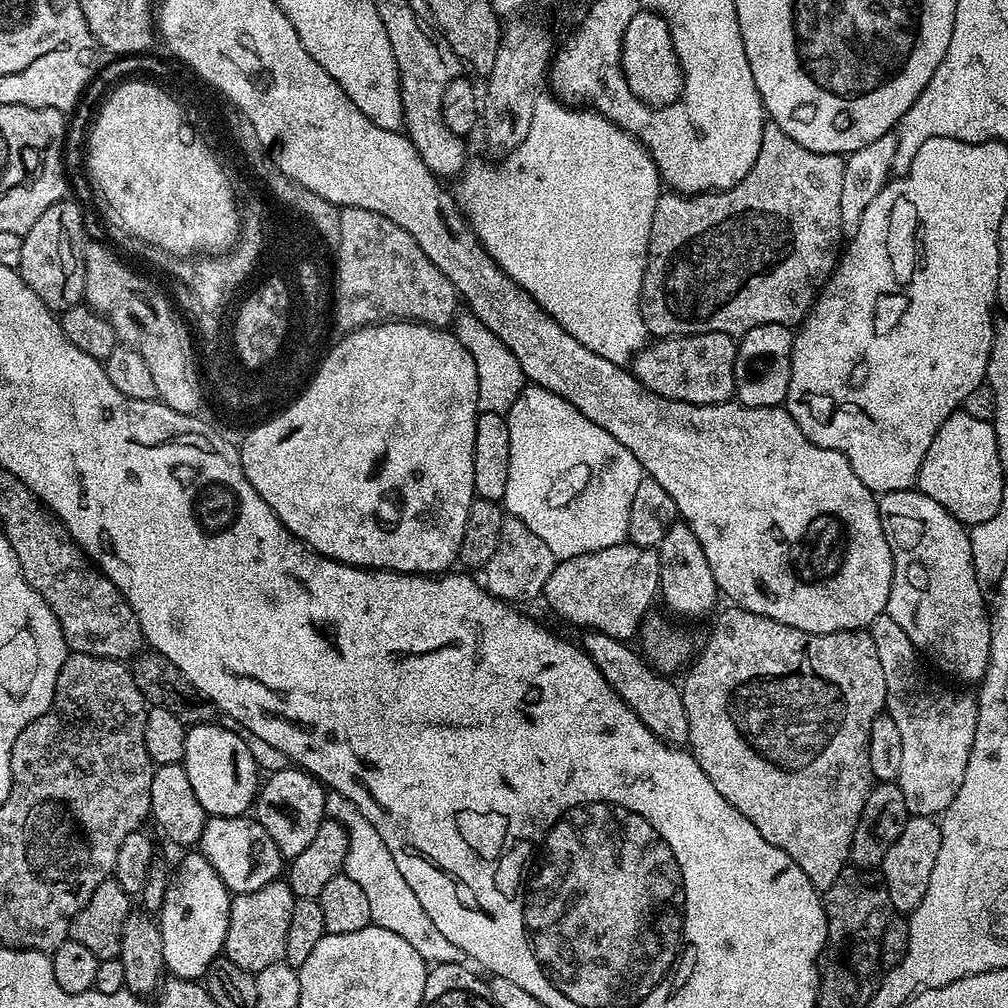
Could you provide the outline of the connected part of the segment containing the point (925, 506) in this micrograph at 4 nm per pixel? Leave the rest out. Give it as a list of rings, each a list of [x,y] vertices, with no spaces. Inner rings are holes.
[[[909,490],[907,492],[885,492],[879,497],[880,521],[882,530],[886,534],[886,542],[890,546],[892,555],[892,584],[888,588],[888,598],[886,601],[886,614],[902,626],[902,631],[906,638],[915,646],[917,653],[921,657],[929,656],[938,667],[944,672],[949,672],[952,676],[957,676],[960,680],[983,681],[984,671],[988,668],[990,662],[990,634],[992,633],[992,621],[990,619],[989,609],[984,609],[984,596],[978,578],[974,574],[974,558],[970,554],[970,538],[968,537],[968,528],[961,524],[960,521],[952,517],[949,512],[934,498],[930,498],[925,492],[919,490]]]

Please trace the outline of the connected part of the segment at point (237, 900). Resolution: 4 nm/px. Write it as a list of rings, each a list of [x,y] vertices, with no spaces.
[[[284,878],[262,886],[262,890],[235,893],[226,926],[223,955],[234,962],[234,966],[242,966],[242,970],[253,974],[266,970],[266,966],[281,963],[286,950],[286,930],[290,930],[290,913],[294,911],[296,900]]]

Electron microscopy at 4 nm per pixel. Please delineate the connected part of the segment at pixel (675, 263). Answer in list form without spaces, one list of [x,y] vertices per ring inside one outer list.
[[[768,122],[762,130],[762,146],[750,174],[742,178],[725,192],[683,192],[665,191],[656,204],[654,222],[650,226],[650,242],[648,243],[648,265],[644,271],[644,285],[640,295],[640,309],[644,325],[653,337],[693,336],[694,334],[710,334],[721,332],[733,338],[739,338],[754,330],[754,326],[767,324],[786,324],[796,326],[803,321],[816,303],[820,289],[828,283],[828,277],[835,270],[838,257],[842,252],[842,241],[845,239],[842,230],[842,174],[845,157],[840,154],[822,154],[814,150],[806,150],[806,146],[798,146],[782,126]]]

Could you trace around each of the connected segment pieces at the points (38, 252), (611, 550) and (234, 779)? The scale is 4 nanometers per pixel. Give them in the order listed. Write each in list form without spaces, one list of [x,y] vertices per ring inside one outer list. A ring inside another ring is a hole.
[[[65,198],[54,202],[54,206],[45,210],[42,218],[38,218],[23,235],[19,274],[26,286],[30,286],[30,290],[57,314],[63,314],[84,299],[84,253],[80,240],[83,232],[83,210],[71,198]]]
[[[625,542],[559,561],[546,582],[542,600],[566,623],[577,624],[580,630],[601,632],[628,642],[641,631],[659,591],[659,551]]]
[[[216,723],[193,724],[188,728],[182,763],[190,777],[190,787],[208,816],[243,816],[255,805],[262,775],[256,769],[251,746],[243,740],[245,737]]]

